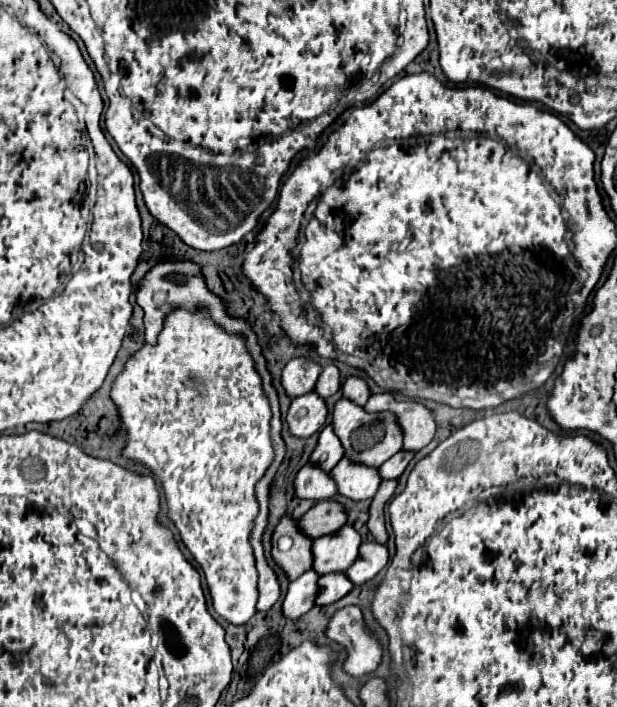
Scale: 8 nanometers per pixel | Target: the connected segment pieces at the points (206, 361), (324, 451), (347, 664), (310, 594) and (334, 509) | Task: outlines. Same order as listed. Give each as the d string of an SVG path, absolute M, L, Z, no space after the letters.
M174 310L166 318L166 322L164 322L164 328L162 328L162 332L158 336L158 344L156 346L144 344L142 350L138 350L126 362L124 372L116 378L112 388L124 388L122 392L124 392L124 396L128 396L128 398L114 400L118 404L118 408L120 408L120 418L122 418L122 424L126 428L126 432L128 432L128 440L130 440L128 446L124 448L124 456L130 458L130 460L140 462L156 478L160 478L162 490L164 490L166 500L168 500L170 518L176 524L182 542L192 552L192 556L196 558L200 568L204 570L206 584L208 584L208 590L210 590L210 596L212 596L212 606L214 606L216 614L220 618L224 618L226 622L234 624L234 626L246 624L256 614L256 600L258 600L258 596L256 596L256 578L258 576L256 576L252 548L250 548L250 542L248 542L248 536L250 536L250 530L252 530L252 522L254 522L254 518L258 514L258 502L256 502L256 496L254 496L254 486L264 476L266 468L270 466L270 462L274 458L274 452L272 452L272 442L270 442L270 418L272 418L272 412L270 412L268 400L266 400L266 396L262 392L260 376L254 370L254 360L252 360L252 356L248 354L248 350L244 346L244 336L228 336L222 328L218 328L210 320L210 316L206 312L190 314L186 310Z
M326 426L322 432L320 432L320 438L318 438L318 444L316 448L312 450L308 462L310 464L316 464L318 468L324 468L324 472L330 472L338 460L342 458L344 454L344 448L338 440L338 436L334 434L332 426Z
M358 606L340 608L324 634L338 642L346 650L346 658L342 662L342 670L350 676L364 676L380 664L382 650L378 640L366 630L364 618Z
M314 570L304 572L300 578L290 582L288 592L282 600L282 614L290 620L300 618L314 606L314 598L318 594L318 574Z
M324 500L312 506L296 524L300 524L300 530L314 540L338 532L346 524L346 512L338 502Z

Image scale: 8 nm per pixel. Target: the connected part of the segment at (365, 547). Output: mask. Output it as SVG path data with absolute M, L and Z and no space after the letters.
M364 542L360 546L356 562L352 564L352 568L348 568L346 576L354 586L362 586L368 580L372 580L386 564L388 564L388 548L376 542Z

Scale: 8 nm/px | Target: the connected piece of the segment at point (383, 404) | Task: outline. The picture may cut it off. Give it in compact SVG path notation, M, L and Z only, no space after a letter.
M384 392L384 394L370 396L364 410L366 412L386 412L388 410L396 414L396 424L400 424L400 432L404 432L402 450L418 452L434 438L434 432L436 432L434 416L426 406L418 402L396 400L390 392Z

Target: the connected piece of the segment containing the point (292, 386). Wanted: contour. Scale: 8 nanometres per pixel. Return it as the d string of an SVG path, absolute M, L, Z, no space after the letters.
M294 358L282 370L282 386L288 398L304 396L314 390L314 384L320 376L320 366L310 358Z

